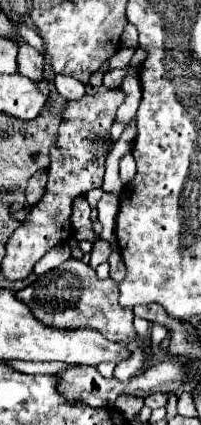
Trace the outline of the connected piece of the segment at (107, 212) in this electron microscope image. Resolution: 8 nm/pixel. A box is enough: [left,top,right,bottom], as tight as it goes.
[97,192,119,248]

